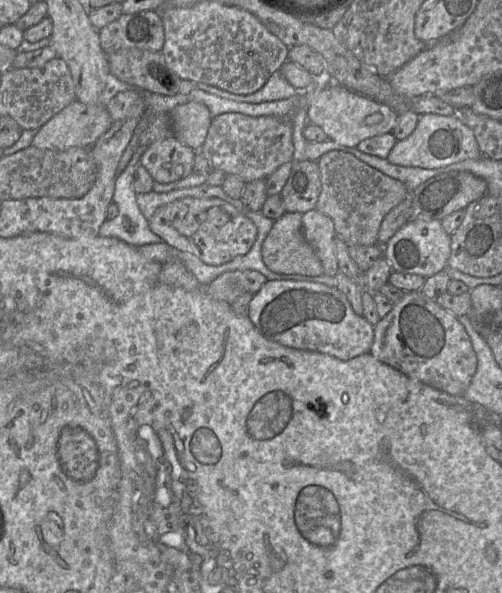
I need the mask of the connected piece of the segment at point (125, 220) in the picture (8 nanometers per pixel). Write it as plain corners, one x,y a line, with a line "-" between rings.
141,148
137,150
125,170
116,177
112,203
118,205
119,212
115,218
106,220
100,226
98,236
115,237
136,247
162,242
161,238
150,230
148,220
137,205
136,197
138,194
136,194
132,188
133,172
135,167
139,164
141,156
145,153
144,149
145,148

